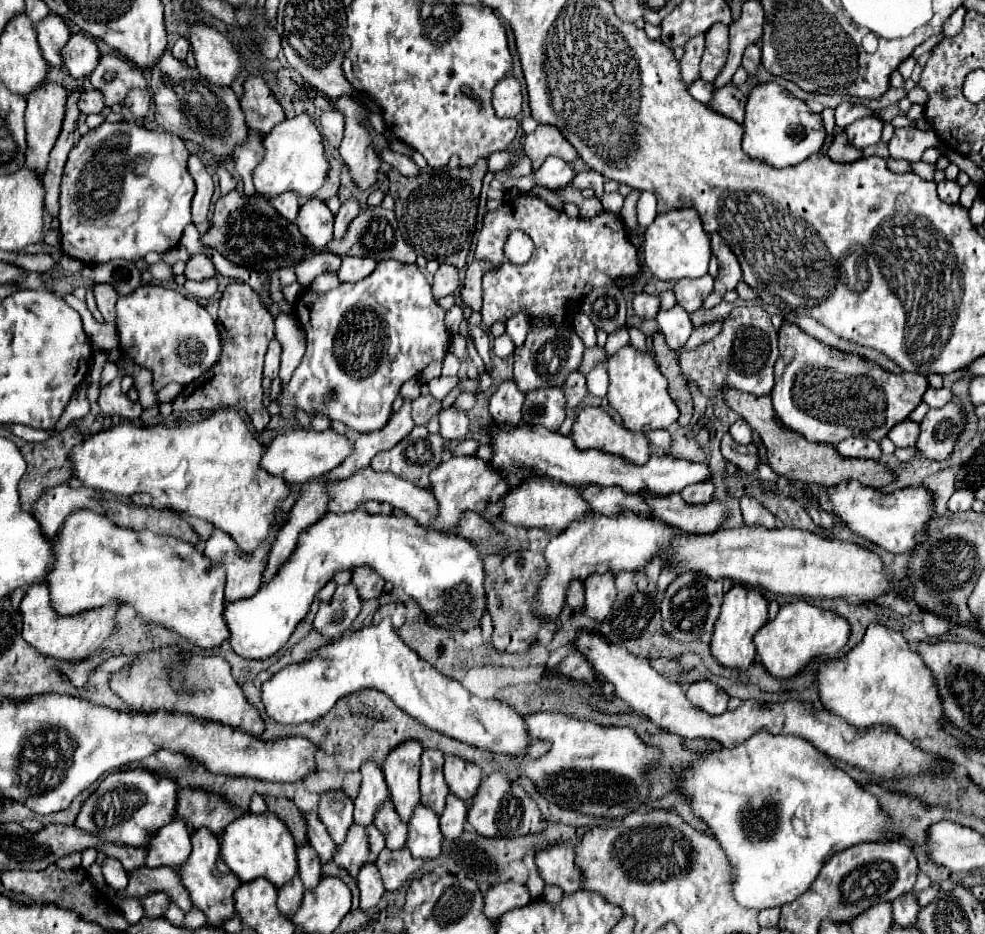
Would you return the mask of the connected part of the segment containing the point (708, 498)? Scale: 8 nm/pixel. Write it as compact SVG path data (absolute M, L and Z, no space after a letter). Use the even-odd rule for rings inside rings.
M708 478L698 484L690 484L680 494L690 504L708 504L712 502L712 496L714 496L714 482Z

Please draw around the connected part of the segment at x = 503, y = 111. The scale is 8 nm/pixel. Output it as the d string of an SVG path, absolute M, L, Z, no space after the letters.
M508 74L504 78L504 82L500 82L494 88L492 106L494 106L498 118L516 118L520 114L522 94L520 94L520 84L514 76Z

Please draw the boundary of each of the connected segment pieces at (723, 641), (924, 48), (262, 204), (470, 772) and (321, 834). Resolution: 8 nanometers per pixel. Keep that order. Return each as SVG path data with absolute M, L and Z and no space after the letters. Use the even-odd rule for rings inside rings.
M734 584L724 594L720 618L716 620L714 636L710 642L712 656L724 666L746 670L754 662L754 656L756 656L756 648L754 648L752 638L766 622L768 622L768 600L762 596L762 592L756 588L744 586L744 584Z
M938 34L938 36L932 36L930 40L926 40L926 42L922 42L922 44L920 44L920 46L918 46L916 50L914 50L914 54L912 54L912 56L914 56L916 60L918 60L918 58L920 58L922 54L926 54L926 52L932 52L932 48L934 48L934 46L936 46L936 44L938 44L938 42L940 42L942 38L944 38L942 34Z
M232 190L216 200L212 226L202 234L202 242L218 250L232 264L250 268L258 274L272 274L282 268L292 268L304 258L318 254L306 244L298 226L274 210L272 200L262 194L242 196L238 190Z
M448 756L444 762L444 778L446 778L450 794L458 796L464 802L472 800L482 784L480 768L476 764L470 764L454 756Z
M306 814L308 820L308 842L318 852L322 864L328 864L334 860L334 854L338 852L338 846L332 842L332 838L326 834L326 828L318 820L316 814Z

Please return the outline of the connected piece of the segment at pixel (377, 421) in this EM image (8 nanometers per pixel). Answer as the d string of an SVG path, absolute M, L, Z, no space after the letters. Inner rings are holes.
M398 260L378 262L376 270L362 282L340 284L322 296L304 292L296 306L308 344L300 366L278 396L282 418L294 418L292 410L302 408L308 414L320 412L330 420L338 420L356 432L380 430L390 420L392 402L396 400L400 386L420 374L432 360L444 360L450 346L450 332L444 324L448 310L436 304L430 284L416 264L404 264ZM332 390L336 396L328 398L328 392Z

